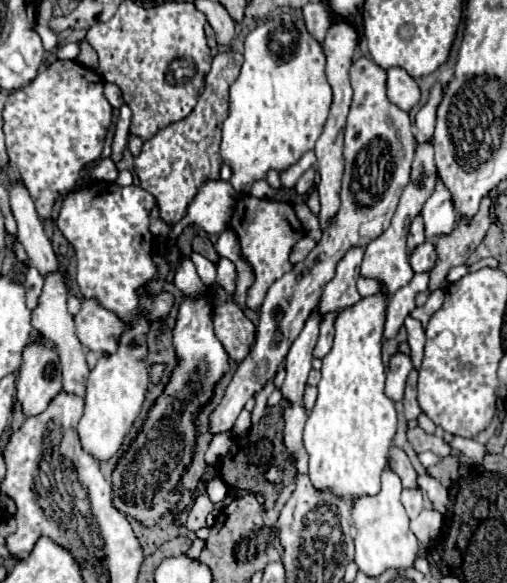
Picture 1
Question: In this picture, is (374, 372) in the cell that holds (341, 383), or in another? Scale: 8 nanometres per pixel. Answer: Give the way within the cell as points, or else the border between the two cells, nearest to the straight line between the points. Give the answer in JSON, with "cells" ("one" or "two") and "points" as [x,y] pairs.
{"cells":"one","points":[[357,370]]}

